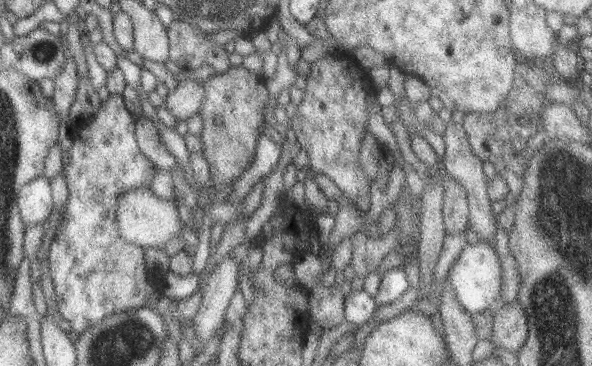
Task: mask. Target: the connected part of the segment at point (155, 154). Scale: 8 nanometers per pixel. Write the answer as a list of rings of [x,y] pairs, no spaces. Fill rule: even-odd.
[[[141,116],[133,124],[138,150],[146,157],[154,170],[168,171],[175,169],[175,158],[161,145],[158,131],[151,119]]]

